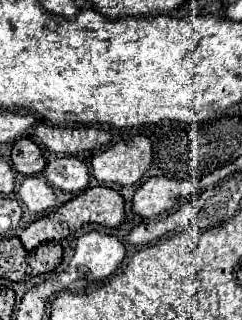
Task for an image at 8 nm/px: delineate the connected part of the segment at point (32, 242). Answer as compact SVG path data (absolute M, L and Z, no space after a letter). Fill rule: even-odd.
M90 187L86 193L76 195L74 199L70 199L68 203L58 207L48 217L42 217L42 219L30 223L20 233L20 241L26 251L34 251L44 241L62 241L64 237L68 237L72 231L80 229L86 223L100 223L104 227L118 227L124 223L124 209L126 209L124 197L118 191L108 189L108 187Z

